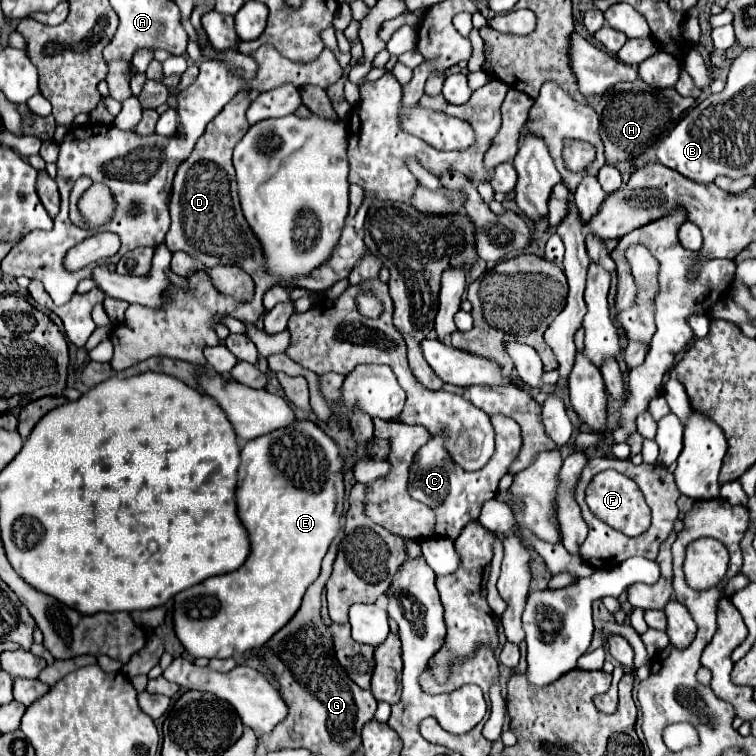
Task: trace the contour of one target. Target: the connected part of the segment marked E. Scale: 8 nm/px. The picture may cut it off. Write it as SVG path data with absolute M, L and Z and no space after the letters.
M312 421L292 423L290 427L256 437L244 445L242 463L238 467L236 505L238 519L250 539L250 555L240 569L210 577L174 597L174 633L188 655L224 659L258 649L292 619L300 609L308 585L320 575L322 559L340 529L344 501L344 479L340 469L342 455L338 445Z

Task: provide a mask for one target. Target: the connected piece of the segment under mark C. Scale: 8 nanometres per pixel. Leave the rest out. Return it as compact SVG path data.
M490 415L490 421L496 433L496 449L490 461L486 463L486 467L478 471L464 471L460 465L456 465L444 445L442 435L430 437L430 441L424 447L420 447L420 451L414 455L410 467L410 479L408 479L410 481L408 493L436 511L438 537L456 539L470 521L478 521L482 505L486 503L486 499L494 497L494 493L498 491L498 481L506 475L508 465L512 463L512 459L518 455L522 447L520 427L516 421L504 415Z

